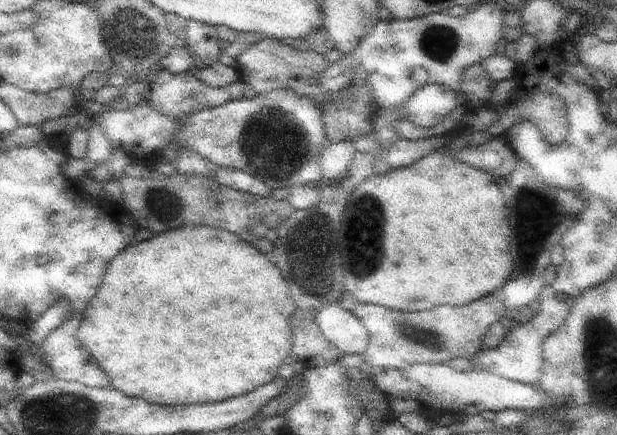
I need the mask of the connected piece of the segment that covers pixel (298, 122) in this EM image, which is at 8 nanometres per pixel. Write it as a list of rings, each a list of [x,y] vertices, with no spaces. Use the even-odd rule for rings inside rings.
[[[283,88],[240,101],[229,100],[225,105],[190,115],[176,139],[181,148],[192,149],[221,167],[253,174],[271,189],[289,189],[295,184],[318,186],[324,181],[321,154],[330,144],[320,103]]]

